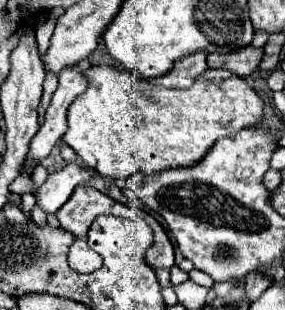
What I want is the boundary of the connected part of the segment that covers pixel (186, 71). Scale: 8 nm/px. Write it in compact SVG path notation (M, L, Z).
M187 55L185 59L179 59L169 75L163 75L161 79L147 79L155 87L169 87L169 89L187 89L195 83L199 75L203 75L207 69L207 55Z

